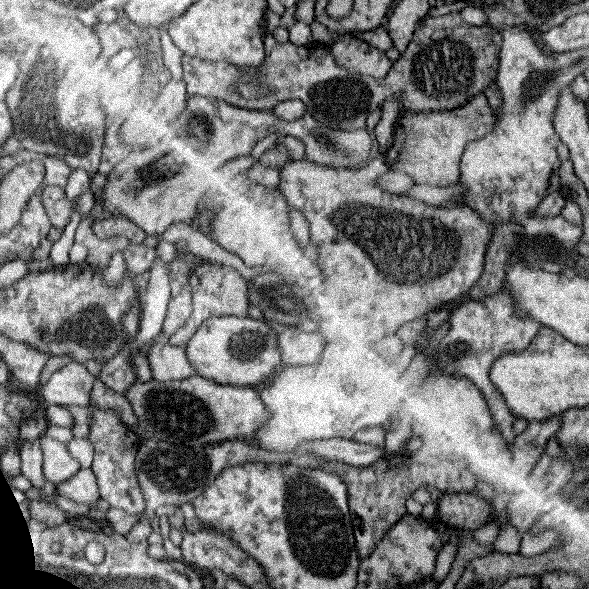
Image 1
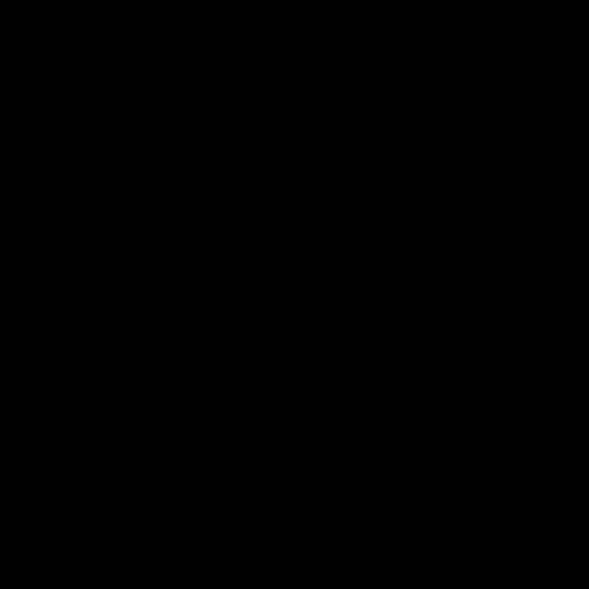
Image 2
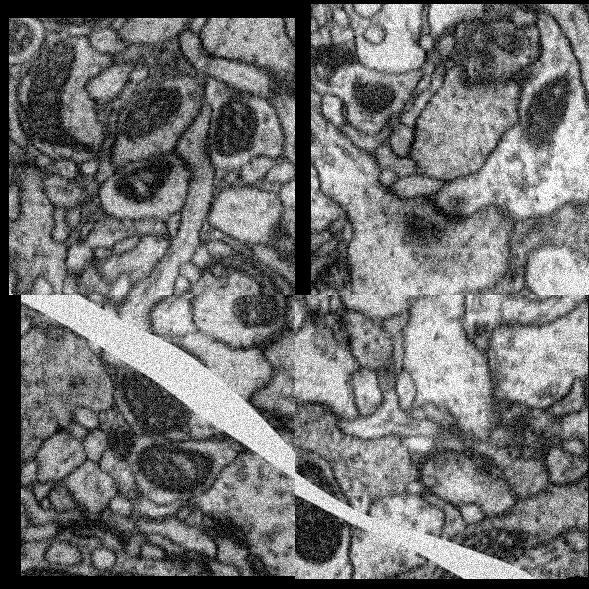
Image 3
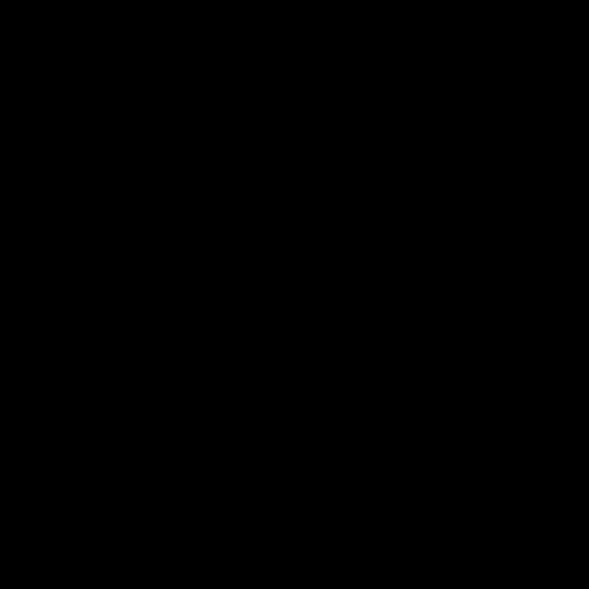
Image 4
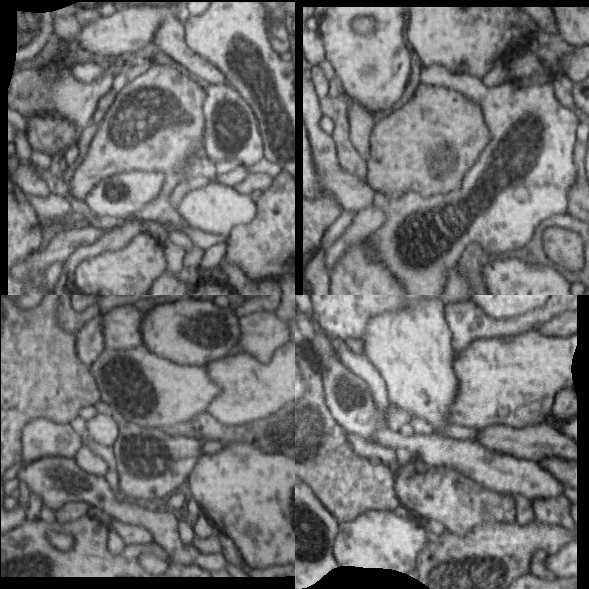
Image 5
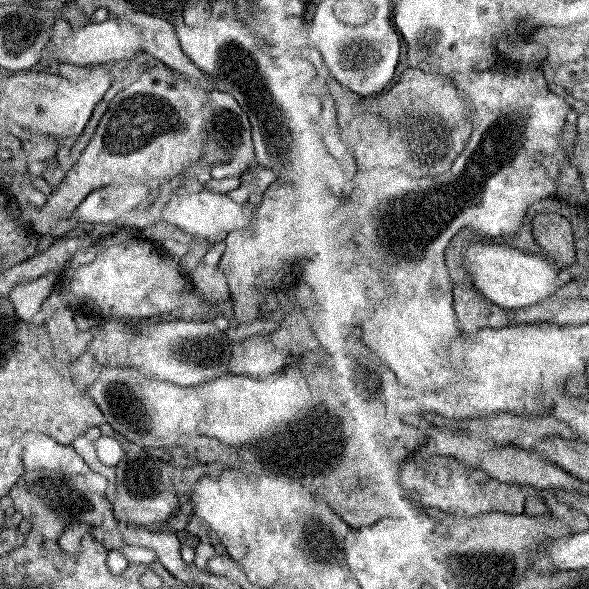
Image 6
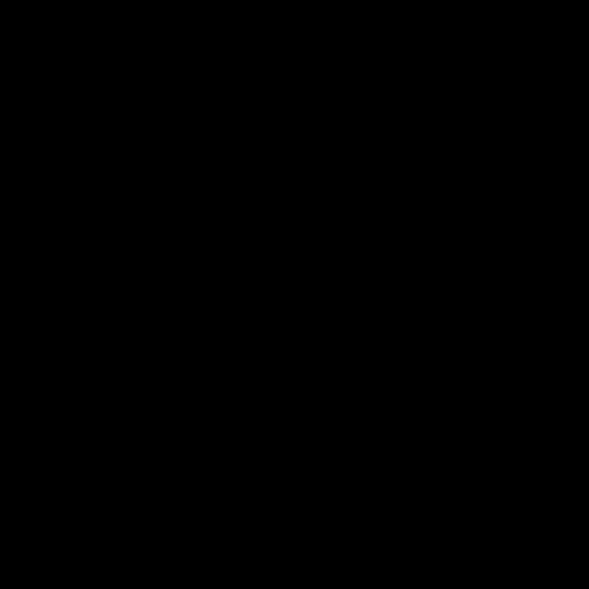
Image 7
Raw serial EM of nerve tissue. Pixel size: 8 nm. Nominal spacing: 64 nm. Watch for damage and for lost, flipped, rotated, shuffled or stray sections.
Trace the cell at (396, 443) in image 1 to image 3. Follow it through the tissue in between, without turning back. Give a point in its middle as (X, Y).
(405, 388)

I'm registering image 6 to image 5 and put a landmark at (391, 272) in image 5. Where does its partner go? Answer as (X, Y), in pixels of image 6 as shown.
(380, 257)

